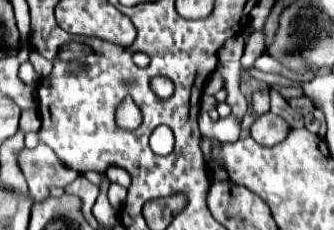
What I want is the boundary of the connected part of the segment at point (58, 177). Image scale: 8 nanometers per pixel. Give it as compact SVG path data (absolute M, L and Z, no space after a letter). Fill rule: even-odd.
M38 145L36 149L22 149L18 155L18 167L22 169L30 193L34 193L34 203L40 203L50 195L50 187L70 185L78 173L64 167L50 147Z

